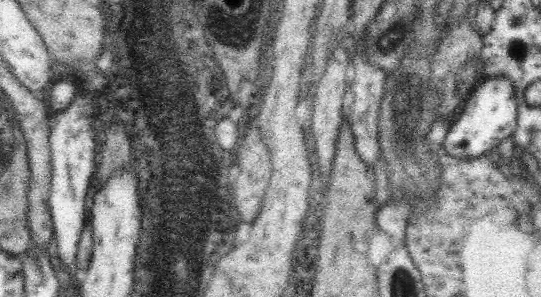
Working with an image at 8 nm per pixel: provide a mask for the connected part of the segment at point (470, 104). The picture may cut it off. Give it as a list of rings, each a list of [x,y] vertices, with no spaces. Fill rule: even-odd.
[[[505,75],[479,79],[471,95],[462,103],[442,144],[458,159],[488,155],[503,139],[515,133],[518,123],[517,97],[511,79]]]

